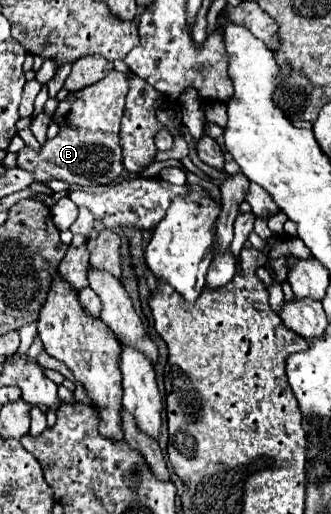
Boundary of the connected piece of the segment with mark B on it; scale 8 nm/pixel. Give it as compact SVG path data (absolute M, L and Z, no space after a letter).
M113 70L101 82L69 94L65 102L59 102L53 116L53 120L61 126L59 134L53 140L47 140L41 152L31 150L29 146L21 148L17 166L33 172L35 180L43 184L47 184L51 178L77 184L79 188L91 188L95 184L113 182L123 172L119 128L125 110L127 90L129 78Z

